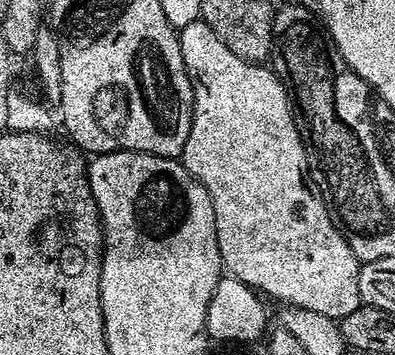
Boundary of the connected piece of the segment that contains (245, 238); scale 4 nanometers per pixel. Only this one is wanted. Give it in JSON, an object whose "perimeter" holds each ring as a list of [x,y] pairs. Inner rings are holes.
{"perimeter":[[[201,18],[195,19],[190,25],[179,28],[178,34],[182,49],[182,61],[186,65],[186,73],[192,82],[192,124],[190,133],[186,137],[182,162],[184,168],[204,186],[206,193],[210,193],[210,201],[214,205],[216,236],[218,237],[218,249],[223,270],[231,278],[242,281],[261,296],[267,297],[269,300],[271,300],[270,298],[277,299],[277,304],[280,305],[301,307],[308,309],[310,313],[325,315],[337,321],[346,317],[346,313],[354,313],[354,309],[362,306],[358,293],[358,273],[361,262],[354,257],[350,245],[346,245],[342,233],[334,225],[328,207],[324,204],[320,191],[308,173],[308,151],[304,148],[302,137],[296,128],[296,118],[292,116],[292,103],[288,100],[288,93],[283,81],[276,76],[276,72],[272,70],[271,66],[251,63],[238,57],[238,53],[230,53],[230,49],[226,49],[226,45],[222,45],[222,41],[218,41],[214,29],[210,29],[210,25],[206,25]]]}

